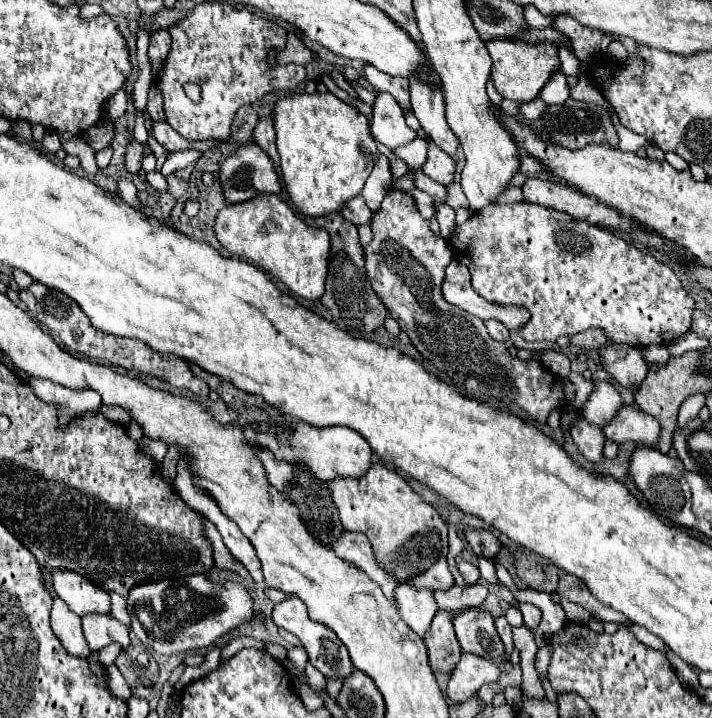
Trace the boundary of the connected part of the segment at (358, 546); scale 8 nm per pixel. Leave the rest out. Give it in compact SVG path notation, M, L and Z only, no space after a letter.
M346 531L334 543L334 553L338 557L342 557L344 561L350 561L352 565L356 565L368 577L372 577L372 581L376 581L380 585L380 589L384 589L384 595L388 597L388 601L392 601L392 605L396 605L394 591L396 591L396 585L400 585L400 581L396 581L396 577L392 577L392 573L388 573L386 569L382 569L378 565L376 557L372 553L372 547L362 533L348 533Z

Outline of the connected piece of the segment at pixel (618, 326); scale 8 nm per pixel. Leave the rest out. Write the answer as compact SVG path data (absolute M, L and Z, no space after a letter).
M492 203L480 209L480 213L474 213L466 223L454 225L448 245L454 257L468 267L476 293L498 305L520 305L528 309L530 321L518 329L524 341L556 341L562 335L570 337L590 327L600 327L614 343L642 349L652 343L668 345L674 337L690 331L694 301L668 265L604 227L574 219L562 211L534 203Z

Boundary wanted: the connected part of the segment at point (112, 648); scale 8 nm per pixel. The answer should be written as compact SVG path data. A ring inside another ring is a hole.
M108 645L108 647L104 647L102 651L98 651L98 661L102 663L102 665L112 665L114 661L116 661L116 657L118 657L118 653L120 653L120 645Z

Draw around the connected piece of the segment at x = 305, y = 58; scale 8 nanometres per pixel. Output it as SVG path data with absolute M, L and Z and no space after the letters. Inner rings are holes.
M288 33L286 49L281 51L276 59L280 65L295 63L305 66L314 60L314 52L305 46L300 37Z

